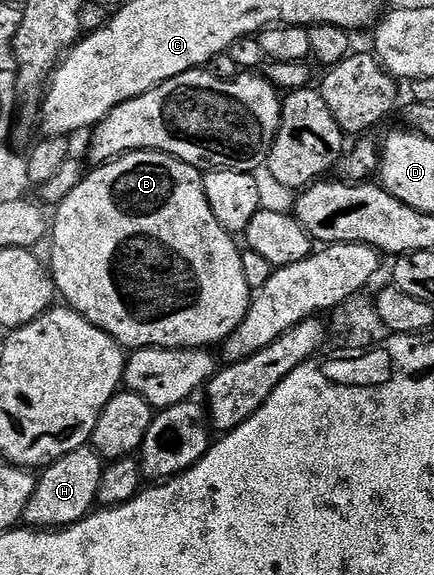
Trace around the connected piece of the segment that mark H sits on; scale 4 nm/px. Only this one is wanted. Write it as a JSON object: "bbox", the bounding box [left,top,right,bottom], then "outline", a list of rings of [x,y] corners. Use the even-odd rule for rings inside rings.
{"bbox":[22,446,103,530],"outline":[[[90,446],[72,450],[72,454],[49,465],[38,476],[36,490],[22,515],[23,521],[34,530],[57,530],[83,520],[95,507],[103,467],[102,457]]]}

